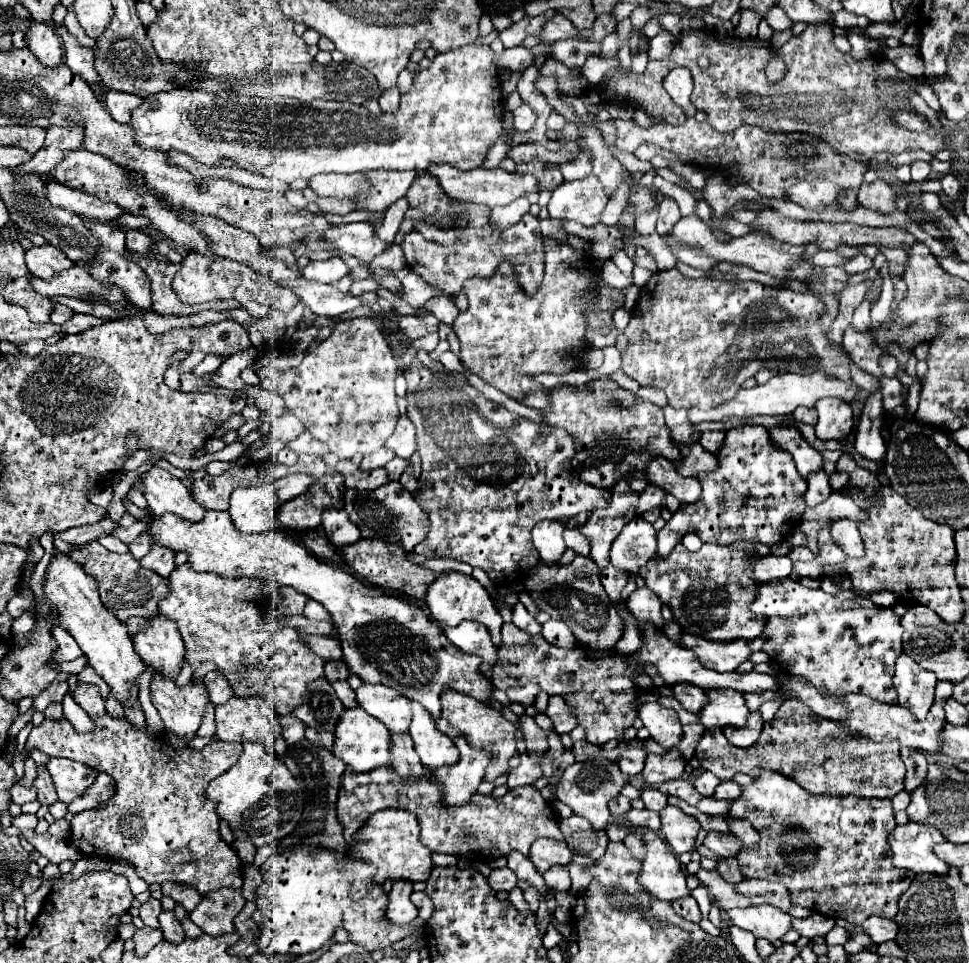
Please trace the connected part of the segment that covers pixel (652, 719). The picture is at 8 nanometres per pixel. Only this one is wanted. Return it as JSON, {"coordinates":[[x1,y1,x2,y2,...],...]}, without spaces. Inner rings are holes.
{"coordinates":[[657,702,641,704,639,718,643,720,643,726,651,732,651,738,665,750,677,746,683,738,681,722,677,718,677,712,671,708,663,708]]}

